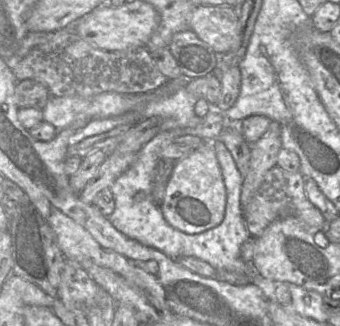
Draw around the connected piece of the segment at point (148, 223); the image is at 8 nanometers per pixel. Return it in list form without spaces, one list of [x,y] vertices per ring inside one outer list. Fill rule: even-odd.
[[[210,105],[210,111],[202,117],[201,122],[195,127],[159,131],[154,139],[146,143],[136,153],[136,158],[131,166],[111,185],[110,189],[114,196],[115,209],[111,215],[106,216],[110,223],[128,238],[136,240],[145,246],[155,248],[173,260],[181,256],[191,256],[209,263],[217,272],[229,271],[252,274],[254,272],[252,264],[245,262],[241,258],[241,246],[250,236],[241,206],[243,177],[230,151],[219,140],[219,136],[226,125],[225,111]],[[185,135],[194,135],[204,141],[213,142],[226,188],[224,219],[218,226],[197,234],[186,234],[170,226],[165,221],[160,206],[152,197],[153,183],[161,162],[160,151],[163,144]]]

